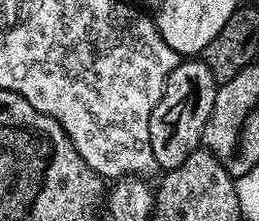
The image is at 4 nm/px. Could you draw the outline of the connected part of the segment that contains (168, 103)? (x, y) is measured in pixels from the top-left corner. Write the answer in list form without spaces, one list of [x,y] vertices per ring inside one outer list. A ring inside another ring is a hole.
[[[182,59],[168,75],[164,95],[154,110],[148,123],[148,135],[152,139],[152,155],[156,155],[159,170],[169,171],[180,167],[188,155],[192,155],[202,145],[204,123],[212,115],[212,103],[216,103],[218,85],[214,73],[201,59]]]

